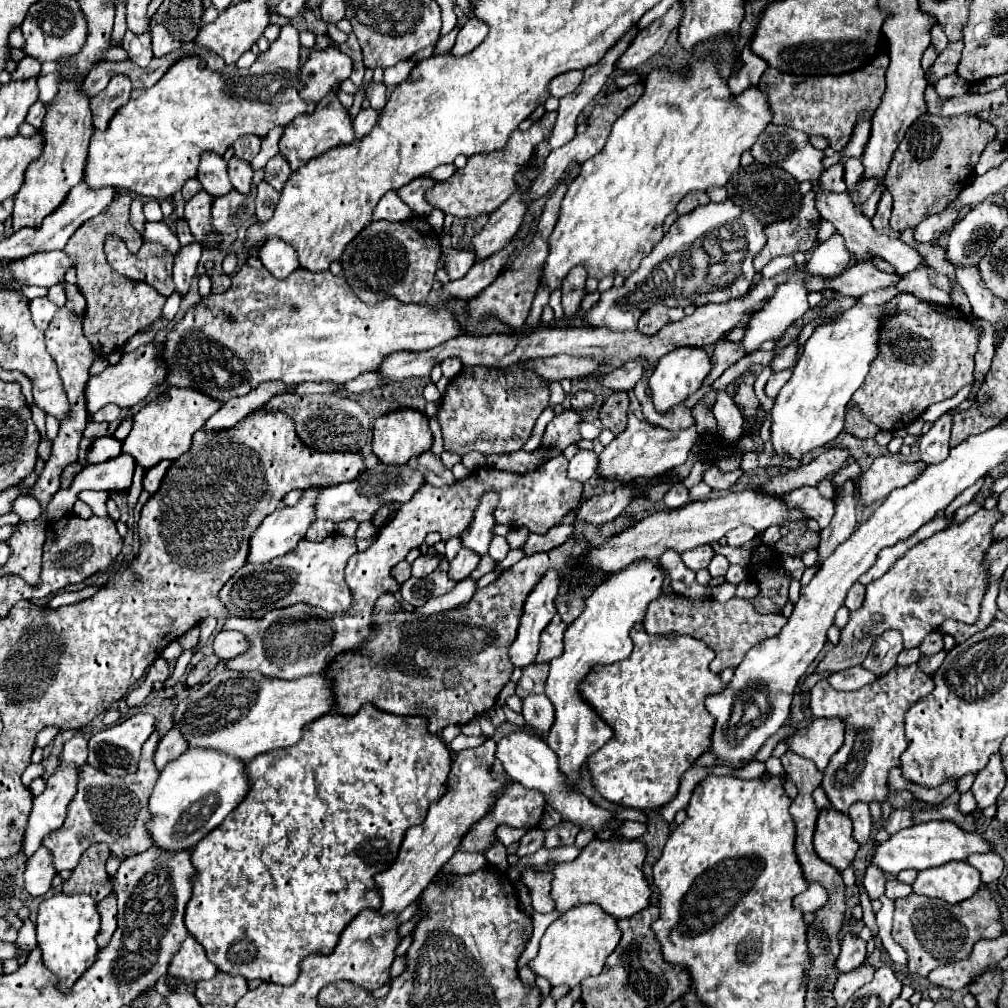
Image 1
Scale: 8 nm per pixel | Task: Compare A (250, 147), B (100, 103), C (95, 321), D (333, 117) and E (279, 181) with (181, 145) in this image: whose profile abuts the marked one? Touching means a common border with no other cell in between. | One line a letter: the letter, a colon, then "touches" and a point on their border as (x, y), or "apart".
A: touches (248, 134)
B: touches (114, 113)
C: touches (128, 192)
D: touches (302, 113)
E: apart

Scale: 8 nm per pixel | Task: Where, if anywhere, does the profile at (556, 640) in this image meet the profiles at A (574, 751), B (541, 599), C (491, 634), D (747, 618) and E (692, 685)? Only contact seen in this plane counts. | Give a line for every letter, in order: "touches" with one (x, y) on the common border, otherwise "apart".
A: touches (563, 646)
B: touches (539, 638)
C: apart
D: apart
E: apart

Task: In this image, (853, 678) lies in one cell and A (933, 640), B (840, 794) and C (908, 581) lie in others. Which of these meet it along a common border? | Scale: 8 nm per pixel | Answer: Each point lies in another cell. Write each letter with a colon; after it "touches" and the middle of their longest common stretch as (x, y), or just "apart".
A: apart
B: touches (848, 690)
C: touches (846, 668)

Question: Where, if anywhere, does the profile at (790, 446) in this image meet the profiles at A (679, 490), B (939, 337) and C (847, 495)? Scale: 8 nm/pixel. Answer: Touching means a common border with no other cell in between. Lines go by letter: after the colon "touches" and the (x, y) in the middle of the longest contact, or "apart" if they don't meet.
A: apart
B: touches (873, 357)
C: apart

